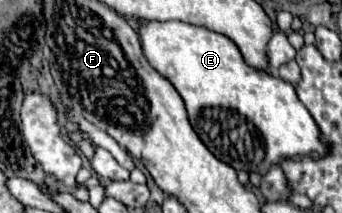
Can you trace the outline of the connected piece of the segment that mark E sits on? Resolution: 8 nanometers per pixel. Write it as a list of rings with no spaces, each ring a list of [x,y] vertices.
[[[138,19],[138,35],[144,57],[148,63],[176,87],[184,99],[190,125],[202,139],[202,143],[224,163],[232,165],[236,171],[256,171],[266,173],[272,163],[280,163],[286,157],[322,157],[326,147],[318,139],[318,127],[314,125],[312,115],[296,97],[296,91],[290,83],[272,77],[264,71],[248,67],[238,51],[238,47],[224,35],[214,33],[204,27],[194,27],[176,21],[144,21]]]

